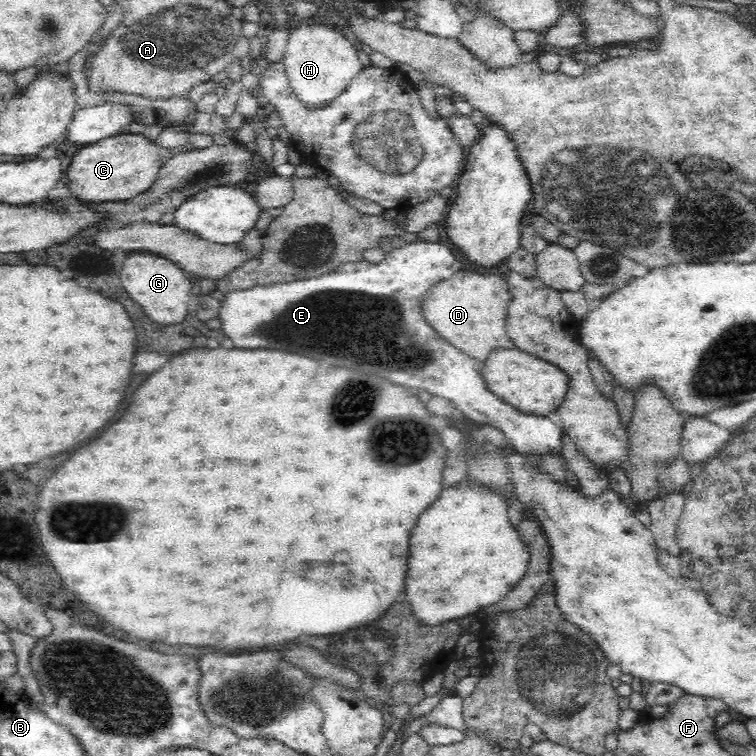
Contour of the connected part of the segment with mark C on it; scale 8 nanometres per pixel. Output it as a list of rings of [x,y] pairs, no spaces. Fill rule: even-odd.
[[[120,132],[85,146],[72,156],[68,176],[65,176],[68,180],[64,181],[70,184],[80,200],[87,202],[120,202],[134,198],[154,184],[163,167],[158,147],[144,135]]]

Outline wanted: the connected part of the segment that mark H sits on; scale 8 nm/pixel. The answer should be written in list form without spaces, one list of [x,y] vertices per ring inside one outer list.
[[[309,21],[289,30],[288,46],[281,62],[290,90],[310,112],[323,111],[346,90],[363,67],[357,57],[357,50],[341,32],[320,25],[312,26]]]

